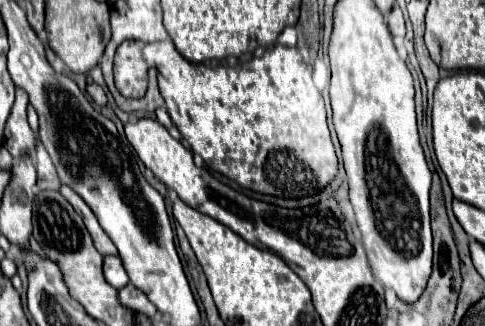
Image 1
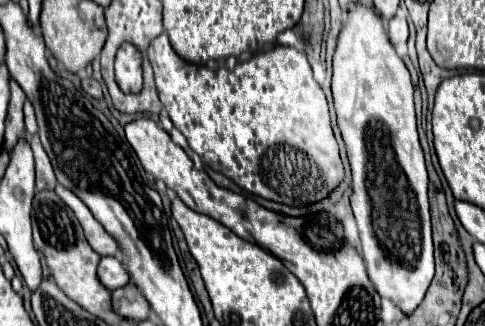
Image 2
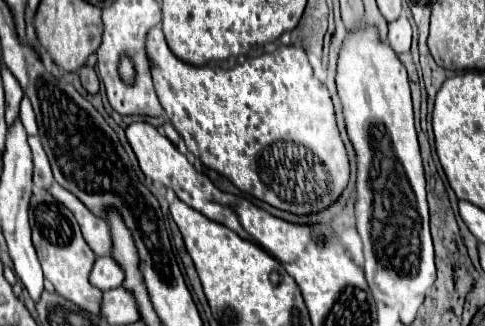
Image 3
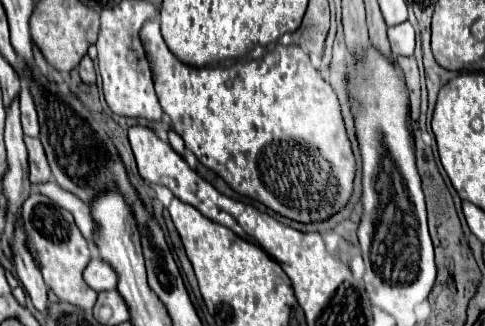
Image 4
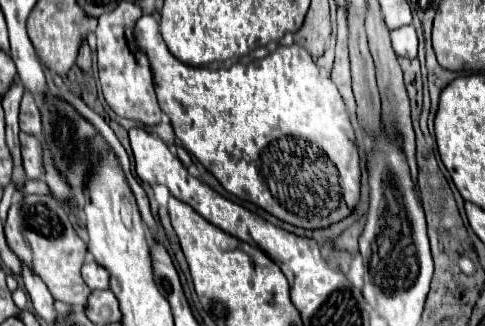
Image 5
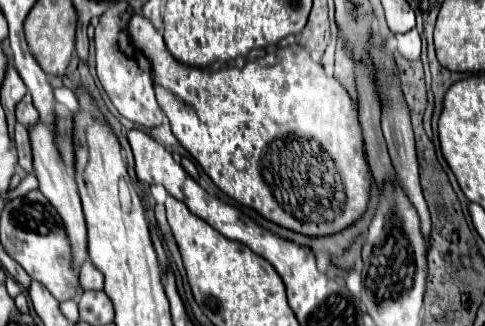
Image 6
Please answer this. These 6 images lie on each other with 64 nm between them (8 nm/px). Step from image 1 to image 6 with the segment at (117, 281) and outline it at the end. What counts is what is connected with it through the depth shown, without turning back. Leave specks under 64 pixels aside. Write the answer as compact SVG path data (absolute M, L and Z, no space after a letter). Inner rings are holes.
M90 260L82 264L78 280L80 280L82 290L102 290L104 288L104 276L100 276L100 272L94 268Z

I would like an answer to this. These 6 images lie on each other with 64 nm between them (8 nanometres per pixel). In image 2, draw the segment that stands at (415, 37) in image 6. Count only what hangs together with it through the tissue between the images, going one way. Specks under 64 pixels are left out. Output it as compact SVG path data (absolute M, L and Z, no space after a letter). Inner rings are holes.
M396 16L388 22L388 36L390 36L390 42L394 46L400 46L400 44L408 42L408 24L402 16Z

